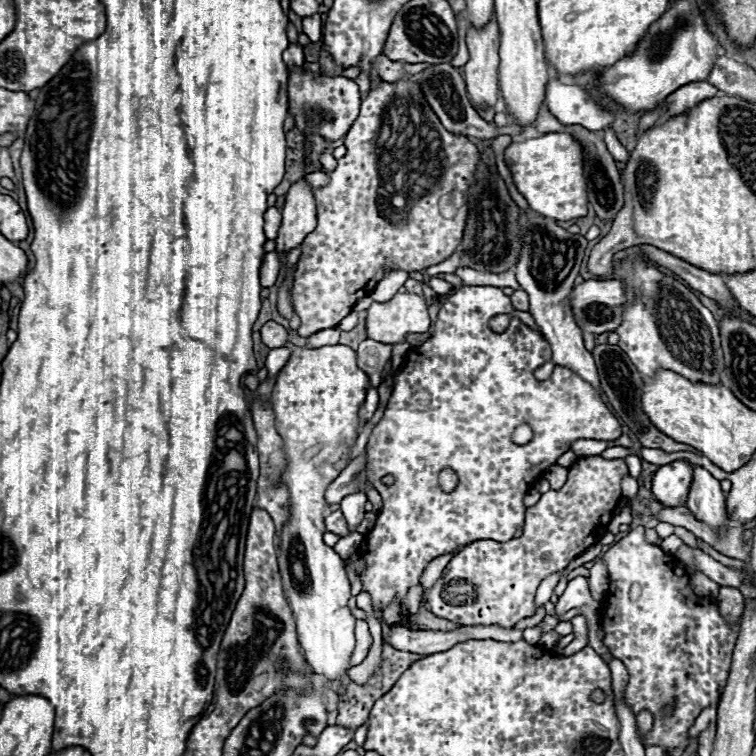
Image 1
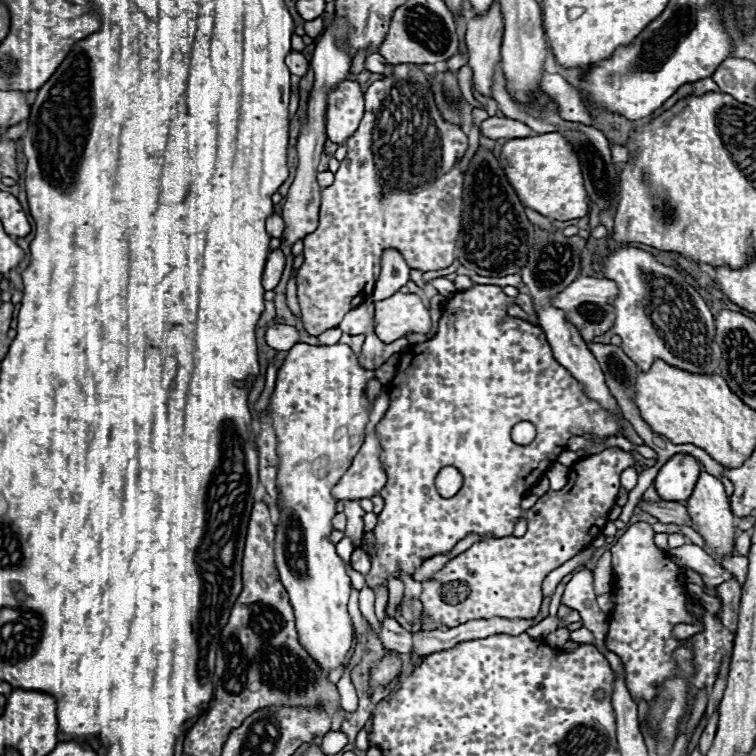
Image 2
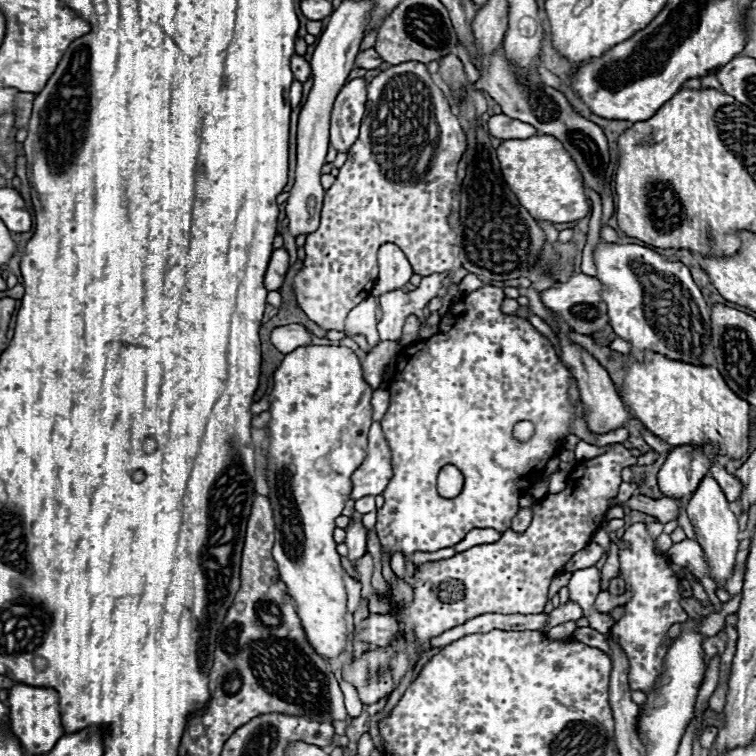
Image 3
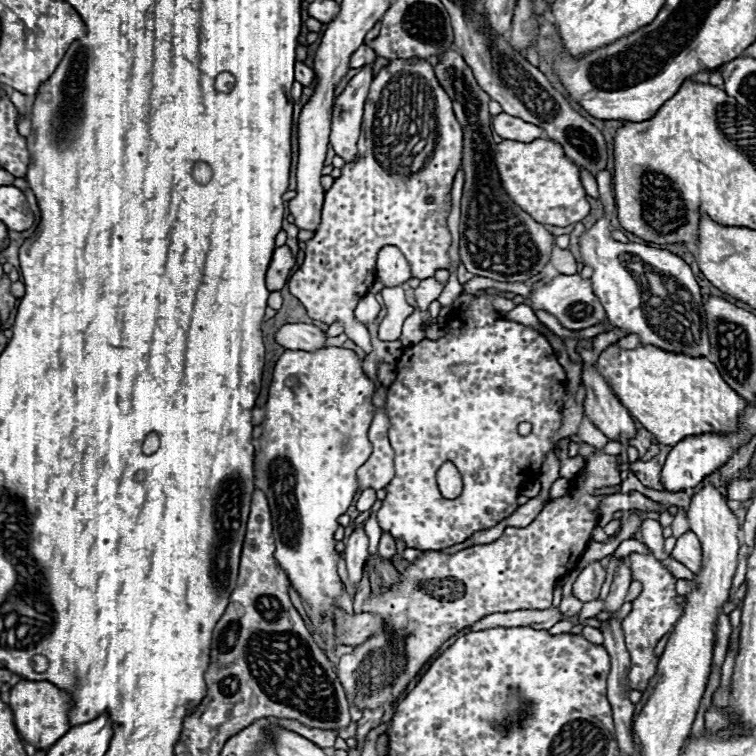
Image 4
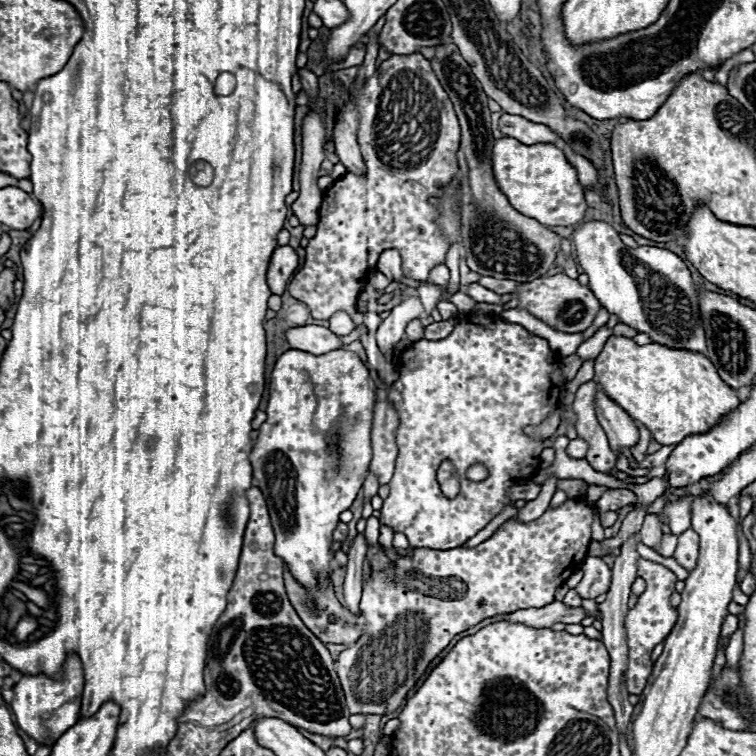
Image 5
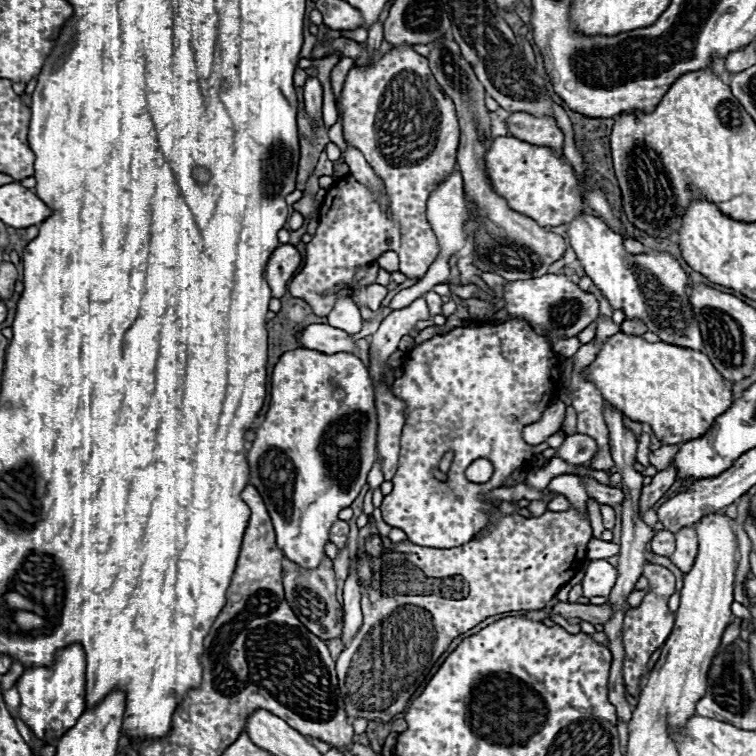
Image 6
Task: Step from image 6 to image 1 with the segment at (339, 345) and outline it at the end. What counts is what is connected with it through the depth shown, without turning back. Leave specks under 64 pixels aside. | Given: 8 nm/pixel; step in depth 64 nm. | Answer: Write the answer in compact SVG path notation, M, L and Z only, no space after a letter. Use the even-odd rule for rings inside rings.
M266 322L262 328L262 342L268 348L286 348L290 344L290 330L276 324L276 322Z

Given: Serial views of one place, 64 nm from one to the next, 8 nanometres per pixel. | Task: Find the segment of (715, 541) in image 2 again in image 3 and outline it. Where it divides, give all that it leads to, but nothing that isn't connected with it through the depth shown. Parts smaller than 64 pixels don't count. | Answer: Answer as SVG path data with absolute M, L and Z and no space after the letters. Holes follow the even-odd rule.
M704 476L700 486L696 488L696 492L692 494L692 498L688 502L688 518L694 526L696 540L700 542L700 546L704 548L704 554L706 554L706 564L708 564L706 576L716 580L716 584L718 584L716 590L724 590L726 580L734 572L734 560L736 560L736 552L738 552L738 518L736 518L736 514L730 512L728 500L724 498L722 488L718 486L718 482L712 476Z

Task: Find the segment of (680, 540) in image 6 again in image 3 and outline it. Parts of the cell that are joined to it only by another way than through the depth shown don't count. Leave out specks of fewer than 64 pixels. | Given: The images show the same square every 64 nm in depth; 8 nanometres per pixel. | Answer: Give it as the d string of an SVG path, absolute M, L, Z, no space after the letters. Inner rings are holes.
M684 538L682 542L674 544L666 556L670 558L670 562L678 564L678 566L684 566L688 572L692 572L700 582L704 582L704 588L710 592L716 588L716 582L710 580L706 576L708 568L706 568L706 558L704 558L704 552L700 548L700 544L696 540L690 540L690 538Z

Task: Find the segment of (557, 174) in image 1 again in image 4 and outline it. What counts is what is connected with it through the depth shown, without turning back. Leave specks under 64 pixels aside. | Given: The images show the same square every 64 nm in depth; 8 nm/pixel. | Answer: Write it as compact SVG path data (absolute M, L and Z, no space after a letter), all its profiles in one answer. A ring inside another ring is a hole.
M502 140L496 146L496 168L512 202L540 224L570 226L590 214L590 204L580 184L578 166L566 158L562 146L554 140L534 140L530 144Z

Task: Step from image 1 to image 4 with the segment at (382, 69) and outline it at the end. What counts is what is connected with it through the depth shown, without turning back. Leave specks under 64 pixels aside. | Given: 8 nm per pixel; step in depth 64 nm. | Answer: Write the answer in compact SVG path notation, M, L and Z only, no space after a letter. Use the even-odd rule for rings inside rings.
M362 44L354 54L352 54L352 58L350 58L350 68L362 68L364 64L368 64L368 62L374 62L376 60L376 54L374 54L374 50L370 48L370 46L366 46L366 44Z

